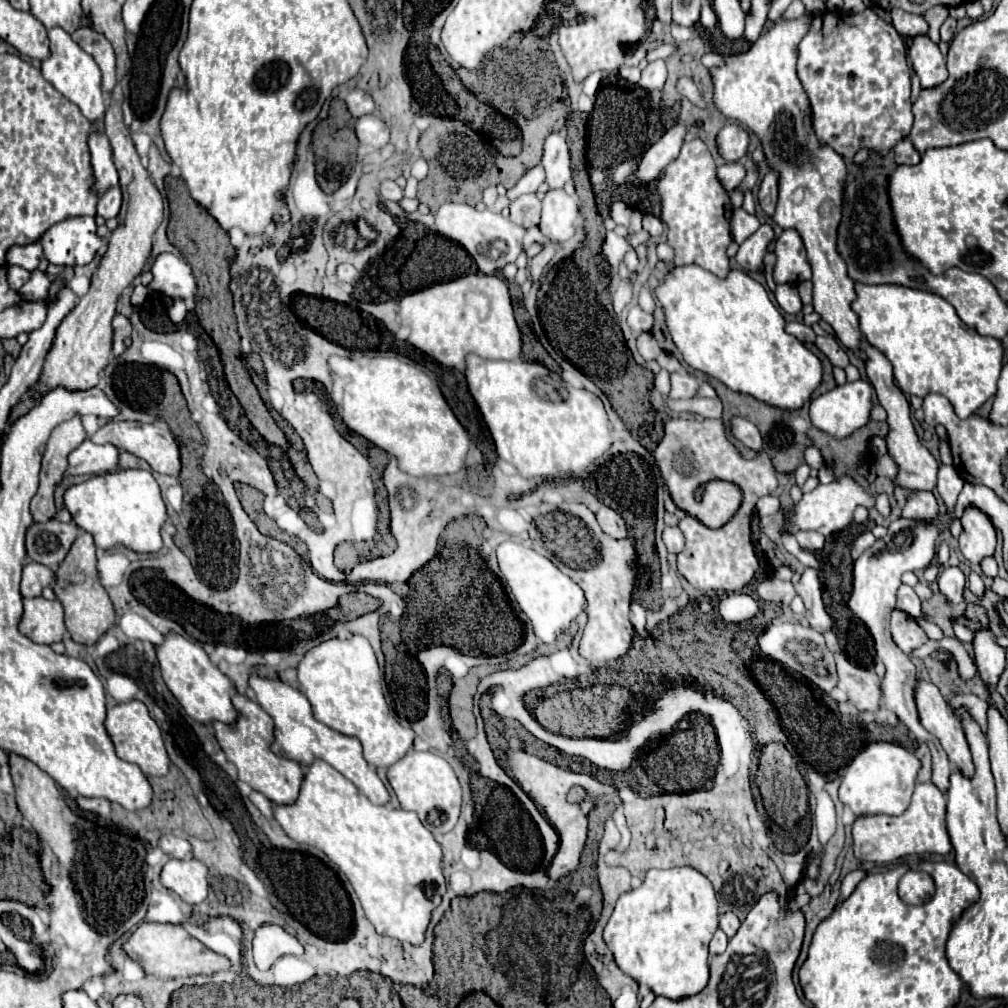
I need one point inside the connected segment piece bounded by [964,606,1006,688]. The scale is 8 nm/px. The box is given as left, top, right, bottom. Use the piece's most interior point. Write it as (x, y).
(990, 660)

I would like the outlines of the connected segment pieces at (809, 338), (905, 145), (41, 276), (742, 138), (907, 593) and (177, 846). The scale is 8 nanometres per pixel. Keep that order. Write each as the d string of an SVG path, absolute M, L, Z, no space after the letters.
M796 321L787 323L786 332L789 334L794 334L794 336L796 336L796 338L800 338L800 341L802 342L814 343L817 337L810 326Z
M908 138L896 144L894 154L896 154L896 164L898 164L898 166L902 166L902 164L914 166L914 164L920 162L920 154L916 152L916 148L912 146L912 142L910 142Z
M34 270L30 274L30 280L20 288L20 296L24 300L40 300L48 296L48 288L50 288L50 278L44 272Z
M726 124L720 134L718 134L718 148L720 154L728 160L728 162L736 162L740 160L750 146L750 136L744 128L736 126L736 124Z
M902 584L898 588L898 592L896 592L896 608L910 614L910 616L914 616L914 618L920 616L920 598L916 596L916 592L910 586Z
M164 834L164 836L160 838L160 848L162 848L170 858L178 858L178 860L186 858L186 856L190 854L190 850L192 850L190 842L188 842L186 838L182 838L182 836L176 836L176 834Z

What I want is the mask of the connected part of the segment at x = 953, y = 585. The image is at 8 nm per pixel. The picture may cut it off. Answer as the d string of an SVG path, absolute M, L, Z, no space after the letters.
M958 566L944 568L944 570L940 572L940 576L938 576L940 592L942 592L952 604L958 604L958 602L962 600L964 584L966 584L966 576L964 576L964 572L962 572Z

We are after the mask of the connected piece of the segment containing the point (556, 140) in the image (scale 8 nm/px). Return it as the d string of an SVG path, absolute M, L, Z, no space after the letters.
M554 132L546 138L542 166L546 170L546 184L550 190L564 188L572 180L572 162L564 132Z

